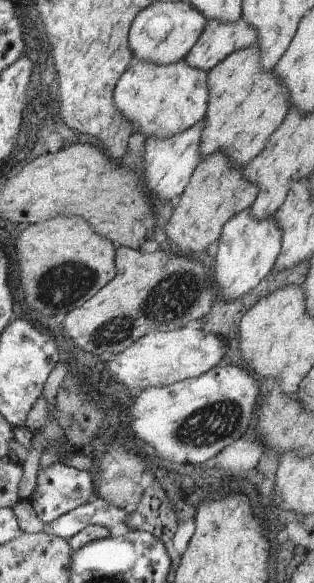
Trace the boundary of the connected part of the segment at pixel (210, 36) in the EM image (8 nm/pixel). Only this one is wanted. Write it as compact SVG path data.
M239 18L233 22L208 20L208 24L186 60L193 68L209 72L233 51L251 46L258 38L257 28Z

